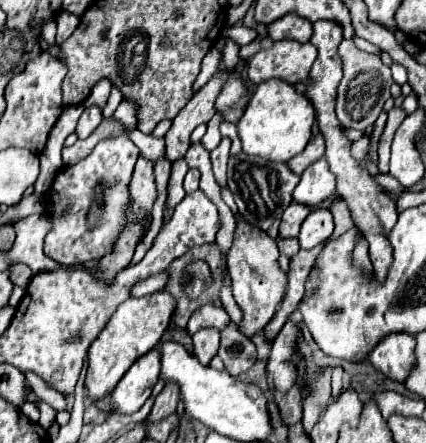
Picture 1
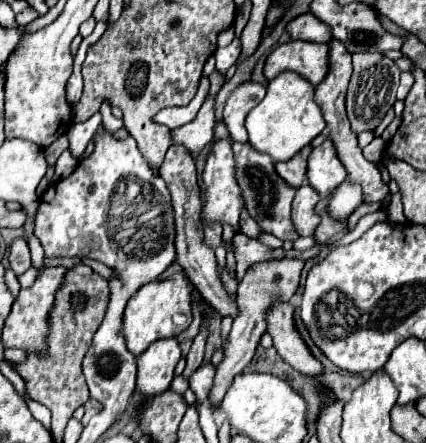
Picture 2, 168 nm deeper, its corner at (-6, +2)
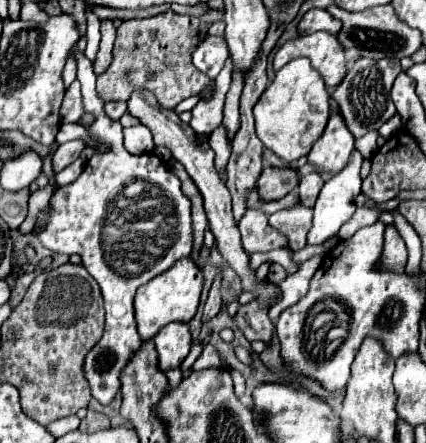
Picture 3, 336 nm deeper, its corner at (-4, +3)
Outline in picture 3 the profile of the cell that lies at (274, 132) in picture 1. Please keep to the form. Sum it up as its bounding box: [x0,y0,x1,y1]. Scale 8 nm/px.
[254,59,330,161]

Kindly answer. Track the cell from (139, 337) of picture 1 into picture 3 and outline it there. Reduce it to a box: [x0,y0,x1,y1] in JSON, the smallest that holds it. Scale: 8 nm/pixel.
[134,257,202,341]

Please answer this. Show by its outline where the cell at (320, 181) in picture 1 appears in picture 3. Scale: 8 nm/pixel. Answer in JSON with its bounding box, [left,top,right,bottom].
[308,113,354,177]

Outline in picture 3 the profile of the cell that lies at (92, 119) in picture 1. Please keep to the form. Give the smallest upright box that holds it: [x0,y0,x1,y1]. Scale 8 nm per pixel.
[52,139,86,173]

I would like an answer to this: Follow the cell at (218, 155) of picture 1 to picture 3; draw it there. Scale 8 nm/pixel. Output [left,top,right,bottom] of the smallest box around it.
[238,209,286,253]

